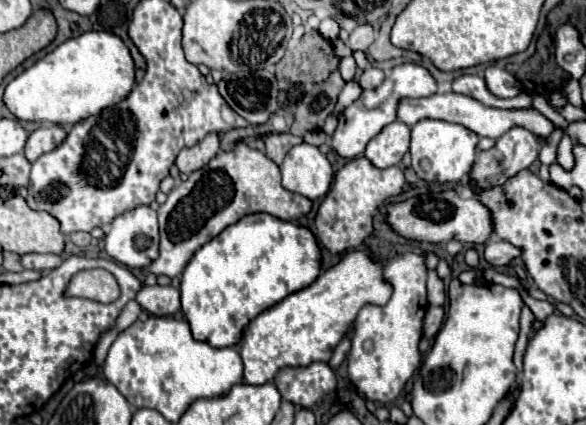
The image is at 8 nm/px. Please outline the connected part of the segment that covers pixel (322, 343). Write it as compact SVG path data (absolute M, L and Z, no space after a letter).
M350 251L344 259L324 271L310 287L288 295L278 305L252 319L242 333L238 351L244 365L244 385L264 385L274 381L284 367L308 367L316 361L328 363L334 347L354 323L366 303L384 305L392 287L382 281L382 265L374 263L366 251Z

